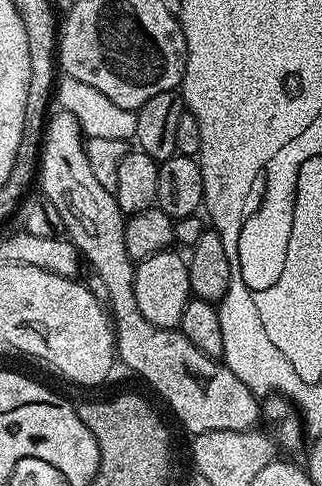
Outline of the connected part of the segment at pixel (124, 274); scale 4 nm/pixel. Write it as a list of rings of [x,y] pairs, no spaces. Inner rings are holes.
[[[61,109],[55,110],[44,124],[44,134],[40,148],[40,166],[36,175],[41,181],[41,194],[56,205],[60,217],[66,226],[65,234],[74,243],[79,255],[84,260],[85,266],[94,270],[96,278],[102,282],[106,290],[105,302],[108,304],[108,314],[114,325],[114,345],[117,358],[130,371],[135,371],[164,402],[170,406],[170,411],[182,422],[182,427],[190,431],[191,436],[212,433],[213,431],[248,431],[255,426],[260,411],[260,399],[254,392],[236,377],[226,367],[225,362],[219,361],[215,356],[206,355],[188,337],[182,335],[181,330],[172,327],[157,327],[152,321],[144,321],[144,313],[136,309],[136,289],[134,288],[135,260],[130,258],[128,249],[124,245],[124,229],[126,219],[122,214],[120,205],[112,191],[104,189],[100,181],[96,181],[92,173],[92,165],[88,165],[86,152],[86,139],[80,129],[80,121],[72,117],[72,113]]]

